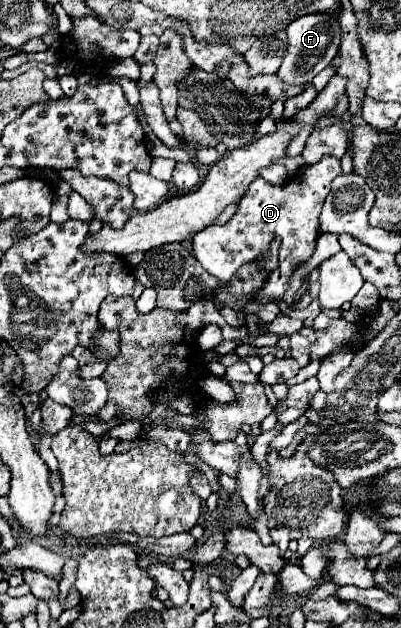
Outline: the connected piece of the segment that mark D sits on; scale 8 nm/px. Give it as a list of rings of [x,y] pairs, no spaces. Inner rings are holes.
[[[323,157],[323,161],[307,165],[303,171],[299,171],[297,177],[291,177],[285,185],[269,185],[267,181],[257,177],[249,185],[245,197],[241,199],[237,215],[227,225],[223,227],[211,225],[199,231],[195,239],[191,239],[197,261],[221,283],[231,281],[239,265],[245,265],[247,261],[257,261],[259,255],[267,255],[271,239],[279,237],[281,239],[279,267],[269,273],[263,291],[257,293],[255,301],[257,303],[281,301],[291,273],[315,251],[315,241],[319,237],[321,207],[329,193],[329,185],[337,175],[341,175],[341,165],[337,163],[337,159]]]

